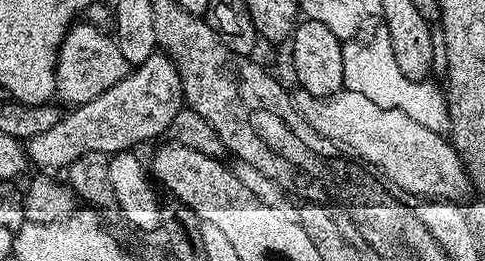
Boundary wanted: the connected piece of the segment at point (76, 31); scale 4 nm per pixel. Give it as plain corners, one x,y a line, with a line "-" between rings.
84,20
69,29
64,45
56,56
56,94
62,101
72,102
68,104
78,107
94,100
94,96
102,96
106,88
114,88
114,84
129,73
130,65
122,56
115,37
107,29

